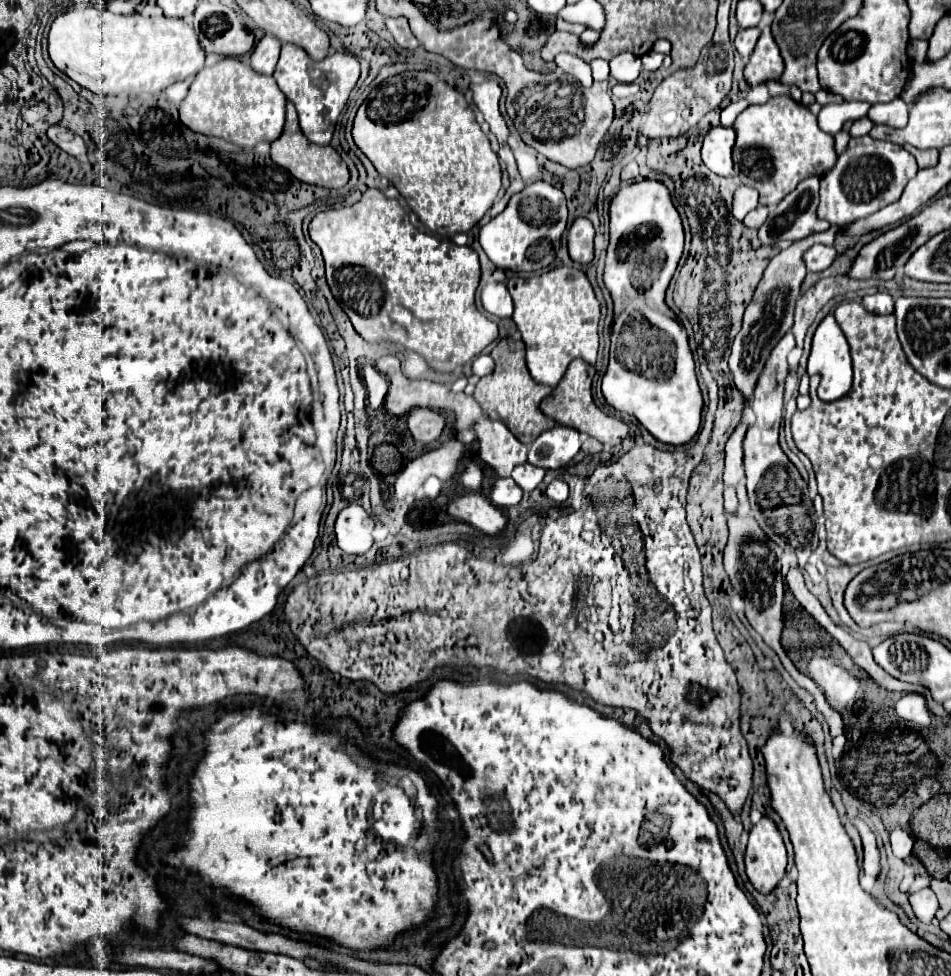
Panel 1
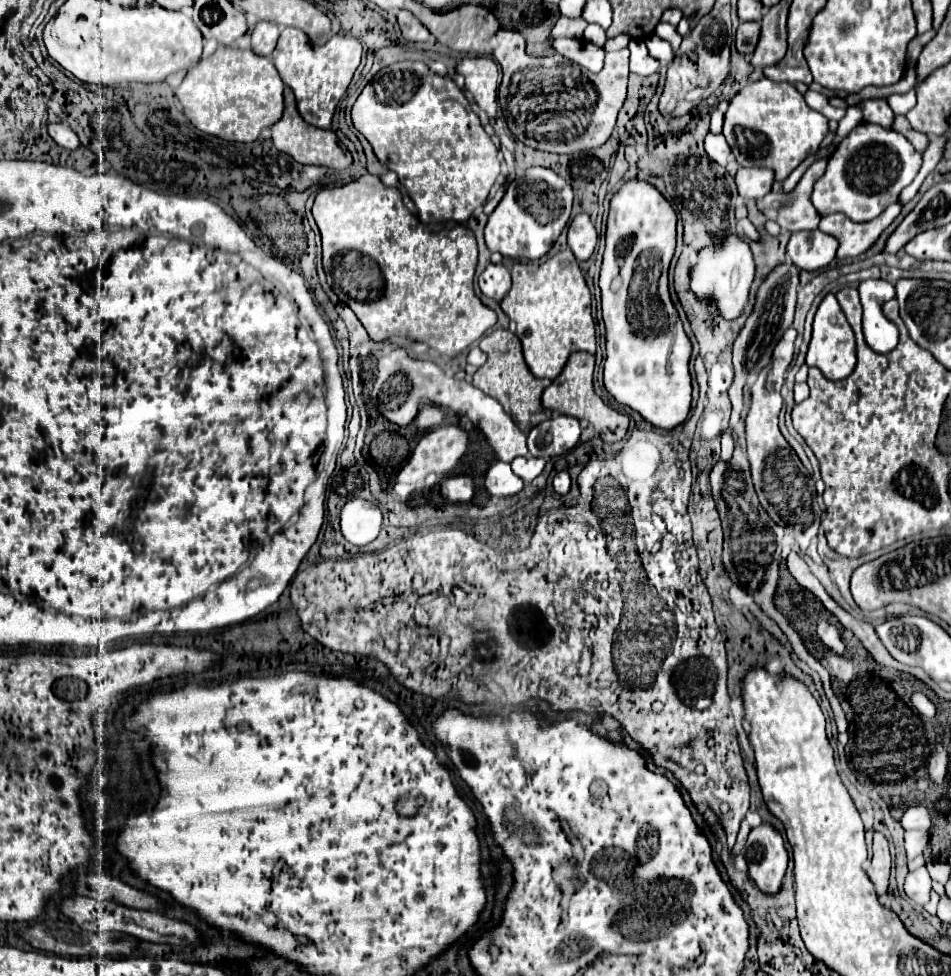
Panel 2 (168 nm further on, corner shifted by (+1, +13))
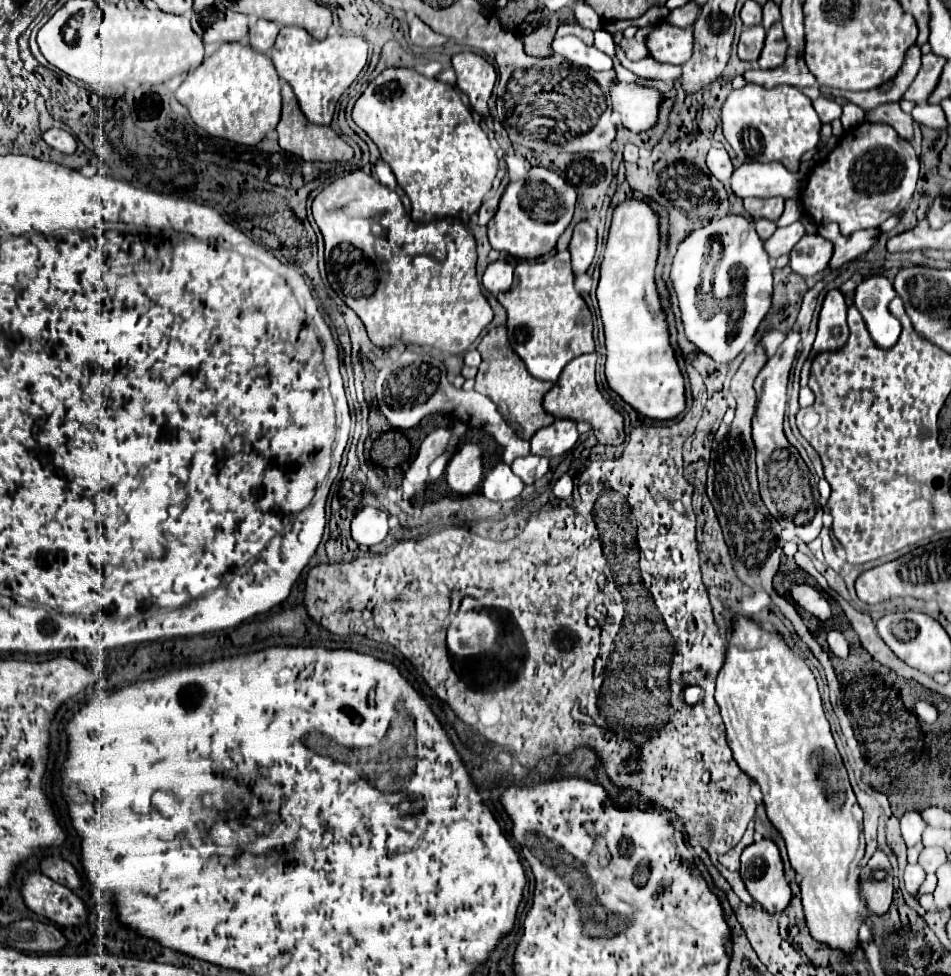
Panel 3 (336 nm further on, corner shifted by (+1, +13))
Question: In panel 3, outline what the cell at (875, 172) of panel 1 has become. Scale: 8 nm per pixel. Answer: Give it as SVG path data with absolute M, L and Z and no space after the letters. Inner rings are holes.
M886 123L856 125L848 129L842 135L842 139L836 143L836 147L828 153L828 157L810 171L806 185L800 191L800 203L802 203L804 215L808 215L816 225L838 223L842 235L852 235L854 231L860 231L860 229L876 229L888 217L908 207L918 181L918 169L920 169L920 163L918 163L916 151L892 127L888 127Z

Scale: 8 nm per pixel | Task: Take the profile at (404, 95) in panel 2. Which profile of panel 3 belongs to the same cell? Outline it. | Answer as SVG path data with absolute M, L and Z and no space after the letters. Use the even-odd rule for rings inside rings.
M390 67L382 71L360 95L354 105L352 119L378 145L382 159L390 165L398 185L410 197L410 215L416 223L426 223L438 217L458 217L466 223L470 215L478 211L482 197L490 191L496 177L498 157L490 147L488 135L472 119L470 109L460 101L460 95L454 91L454 87L438 79L428 79L414 69Z

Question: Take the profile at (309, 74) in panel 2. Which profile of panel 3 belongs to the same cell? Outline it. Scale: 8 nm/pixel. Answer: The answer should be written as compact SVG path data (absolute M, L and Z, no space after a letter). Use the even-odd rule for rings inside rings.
M282 27L272 47L272 61L278 75L292 85L308 121L330 125L338 99L366 65L366 53L368 43L358 35L332 35L318 41L302 27Z

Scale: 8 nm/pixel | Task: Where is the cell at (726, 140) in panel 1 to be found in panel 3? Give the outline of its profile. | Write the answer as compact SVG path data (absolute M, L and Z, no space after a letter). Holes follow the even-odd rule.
M716 147L710 149L710 153L708 153L708 169L722 183L726 183L734 171L728 153L724 149L716 149Z

